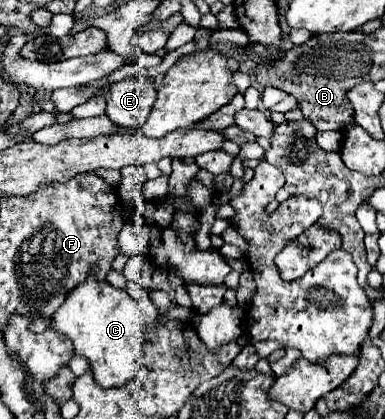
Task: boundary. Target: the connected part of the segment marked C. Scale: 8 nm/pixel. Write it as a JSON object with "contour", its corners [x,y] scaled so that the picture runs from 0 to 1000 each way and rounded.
{"contour":[[[244,656],[223,675],[203,680],[161,723],[135,757],[140,785],[187,814],[197,847],[223,852],[244,905],[260,924],[322,924],[353,905],[369,876],[369,823],[374,823],[374,747],[353,718],[312,690],[286,685],[275,671],[255,675]]]}

